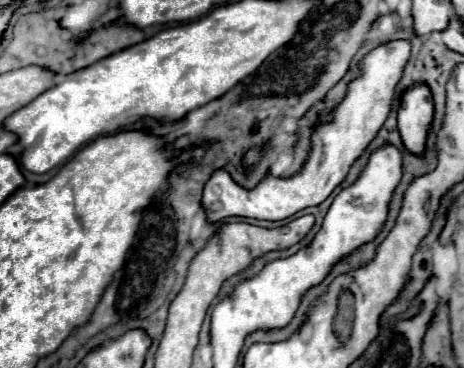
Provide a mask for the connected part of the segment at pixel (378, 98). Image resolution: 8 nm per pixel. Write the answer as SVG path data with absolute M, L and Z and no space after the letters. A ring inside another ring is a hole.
M392 41L388 45L380 45L364 57L364 61L360 63L362 75L348 85L348 95L336 107L334 119L330 123L322 123L316 127L312 135L310 157L298 175L288 179L268 175L254 189L248 191L236 185L226 171L216 171L204 187L202 205L206 211L206 219L210 223L216 223L226 217L282 221L306 207L316 207L322 201L326 201L330 193L346 179L352 163L366 151L366 147L372 143L372 139L386 123L392 109L396 85L402 79L408 57L410 57L408 41Z

